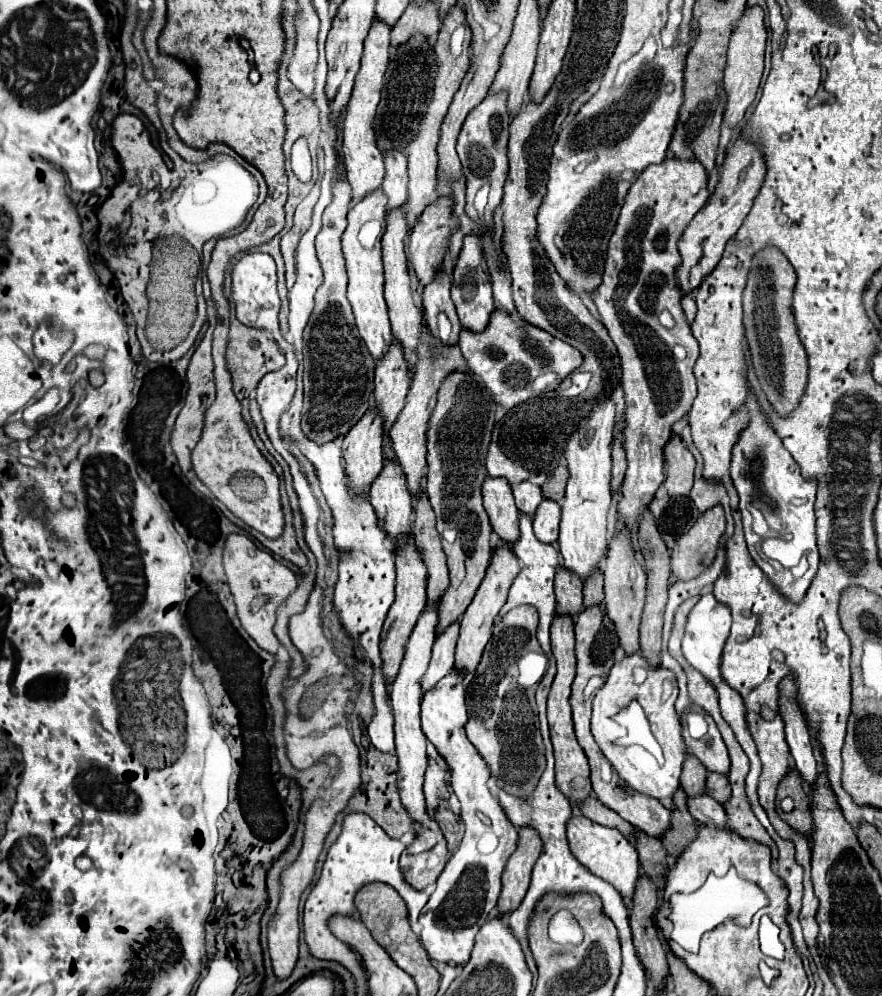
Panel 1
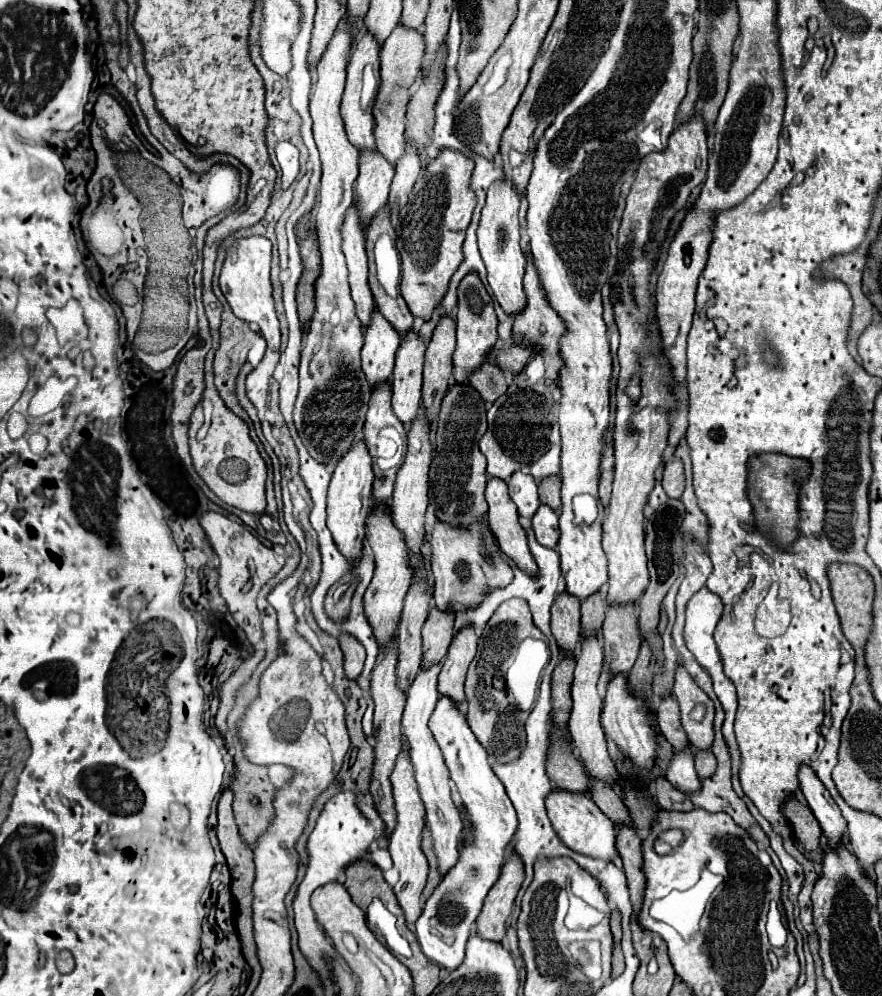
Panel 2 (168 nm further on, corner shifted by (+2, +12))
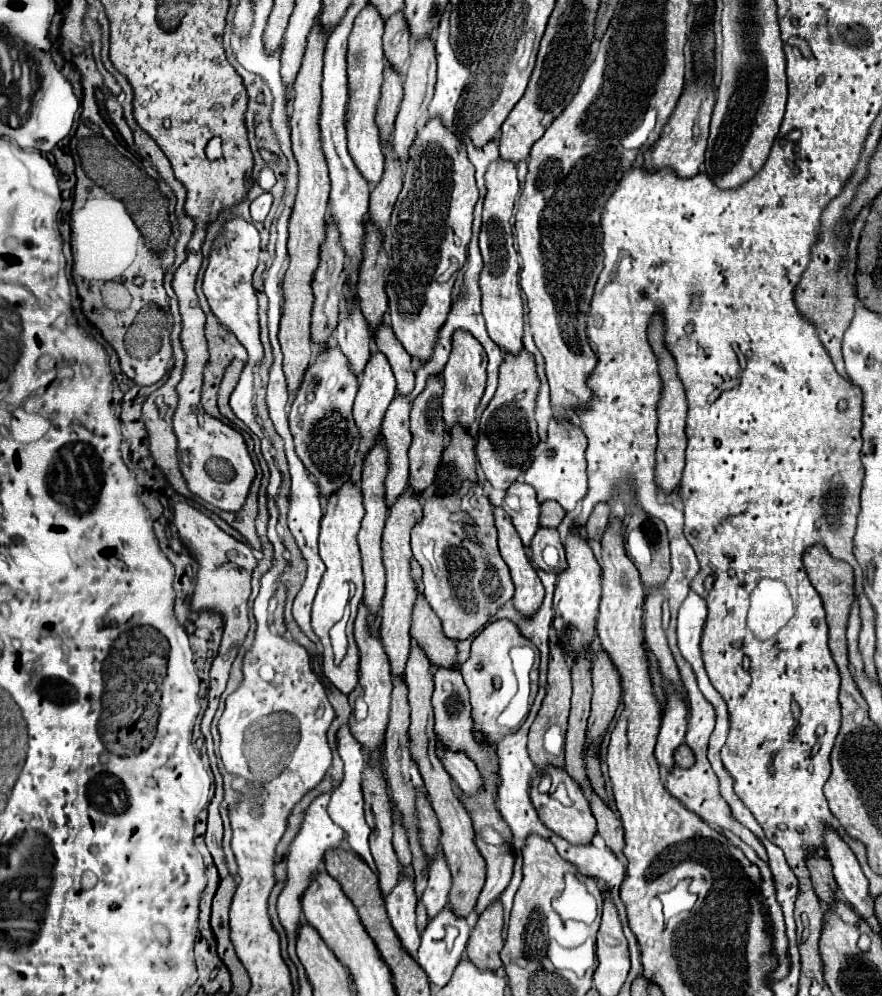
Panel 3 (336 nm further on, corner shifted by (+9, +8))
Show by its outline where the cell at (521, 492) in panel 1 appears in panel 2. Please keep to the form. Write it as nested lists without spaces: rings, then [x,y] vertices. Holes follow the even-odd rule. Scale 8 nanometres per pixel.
[[[518,470],[518,472],[514,472],[512,478],[508,480],[508,488],[510,488],[510,498],[512,498],[512,502],[514,502],[516,508],[518,508],[518,514],[530,520],[530,518],[536,514],[536,508],[540,506],[536,480],[534,480],[530,474]]]

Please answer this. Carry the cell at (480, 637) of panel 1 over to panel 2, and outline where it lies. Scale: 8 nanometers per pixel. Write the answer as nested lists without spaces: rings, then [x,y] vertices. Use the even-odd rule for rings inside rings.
[[[472,628],[460,630],[454,642],[450,644],[446,660],[442,662],[442,670],[438,676],[438,692],[442,696],[452,698],[454,704],[458,706],[464,702],[466,670],[476,654],[476,644],[478,644],[478,636]]]

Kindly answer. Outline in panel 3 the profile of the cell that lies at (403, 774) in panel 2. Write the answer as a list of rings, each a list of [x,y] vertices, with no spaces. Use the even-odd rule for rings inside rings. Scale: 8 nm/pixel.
[[[401,866],[401,876],[397,886],[385,896],[387,912],[391,918],[391,926],[397,932],[401,944],[409,950],[409,954],[417,954],[417,944],[419,944],[419,932],[415,926],[415,882],[413,876],[405,872]]]

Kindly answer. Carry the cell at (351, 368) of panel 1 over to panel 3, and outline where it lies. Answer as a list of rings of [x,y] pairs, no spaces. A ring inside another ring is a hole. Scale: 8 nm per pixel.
[[[331,342],[315,352],[315,360],[305,370],[303,382],[291,404],[289,428],[295,438],[295,452],[311,476],[315,476],[325,496],[329,496],[333,488],[339,488],[351,476],[351,468],[357,460],[361,434],[351,412],[355,394],[357,376],[353,374],[341,348]]]

